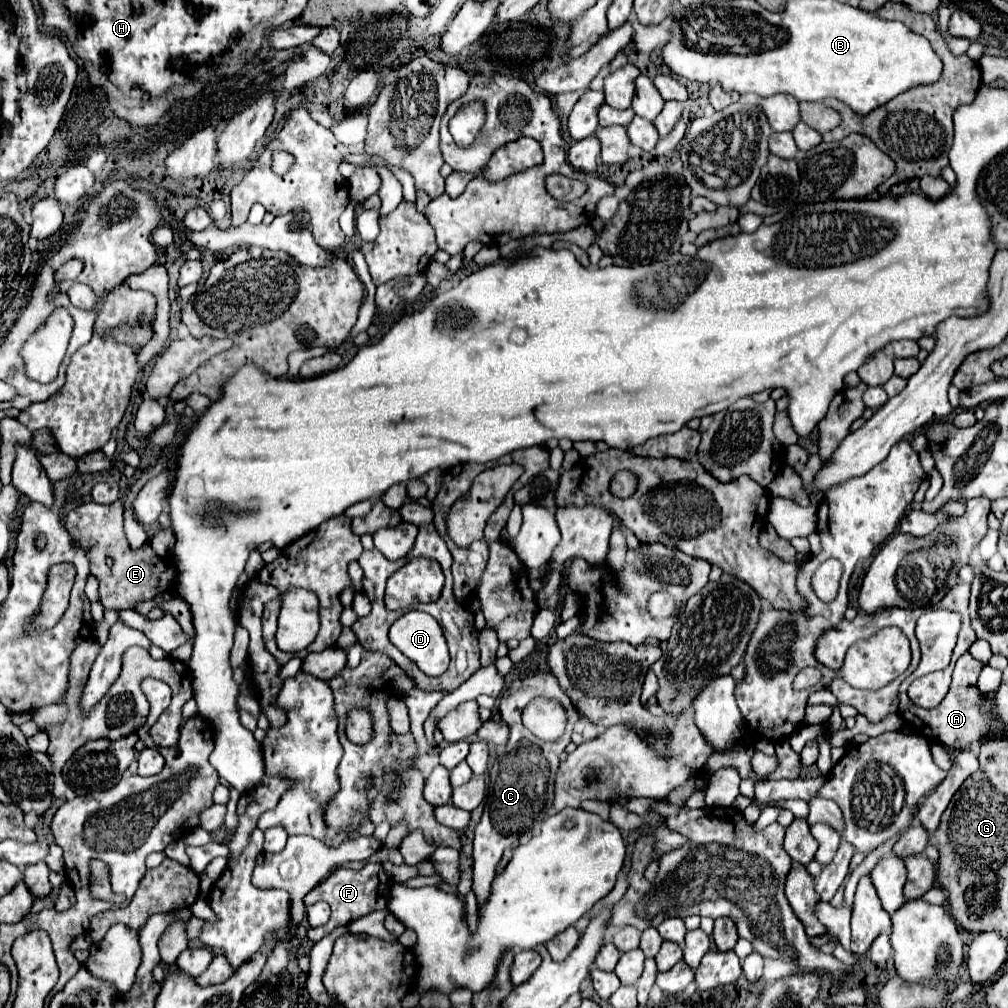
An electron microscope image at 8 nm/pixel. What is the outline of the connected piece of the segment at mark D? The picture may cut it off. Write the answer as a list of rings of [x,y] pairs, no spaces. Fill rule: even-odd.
[[[408,611],[404,613],[400,619],[394,621],[394,625],[390,627],[390,641],[392,645],[396,645],[410,661],[414,661],[426,675],[442,675],[448,669],[448,647],[442,635],[442,627],[438,625],[438,621],[422,611]]]

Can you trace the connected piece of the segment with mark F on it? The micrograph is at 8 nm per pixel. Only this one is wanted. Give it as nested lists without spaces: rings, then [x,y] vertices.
[[[369,862],[367,866],[359,871],[339,868],[326,877],[326,881],[322,881],[318,887],[314,887],[304,903],[306,905],[312,905],[316,901],[326,901],[332,909],[332,915],[330,915],[330,921],[324,925],[324,927],[316,927],[316,929],[310,929],[308,931],[308,939],[310,941],[320,941],[324,935],[328,935],[334,927],[338,925],[348,925],[356,919],[360,919],[362,915],[370,913],[370,911],[376,911],[376,909],[384,909],[386,903],[388,903],[388,895],[390,895],[390,885],[392,881],[384,875],[378,875],[381,870],[381,865]]]

